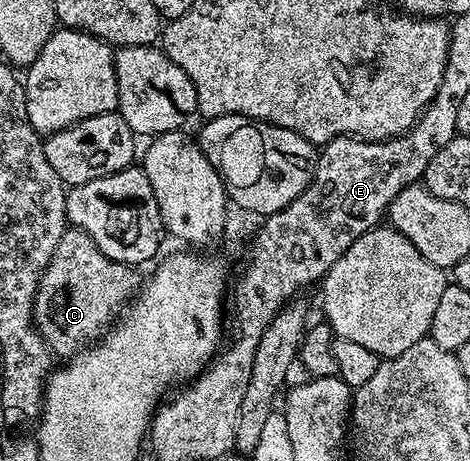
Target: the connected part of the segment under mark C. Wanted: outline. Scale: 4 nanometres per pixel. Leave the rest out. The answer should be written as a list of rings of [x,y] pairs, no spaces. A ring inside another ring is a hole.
[[[70,226],[59,237],[33,302],[33,323],[54,356],[69,357],[82,350],[92,340],[89,338],[114,318],[113,311],[120,312],[128,304],[139,290],[139,278],[133,271],[132,266],[108,259],[93,238],[78,227]]]

